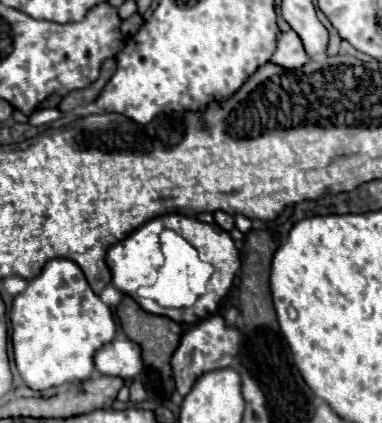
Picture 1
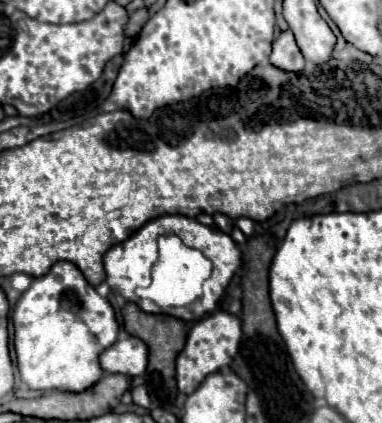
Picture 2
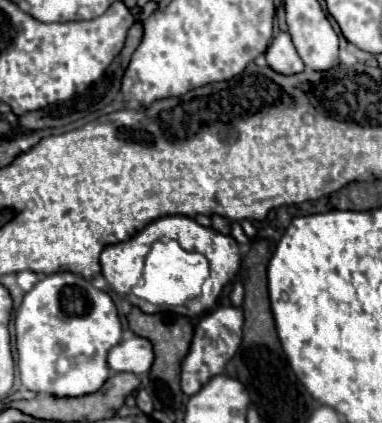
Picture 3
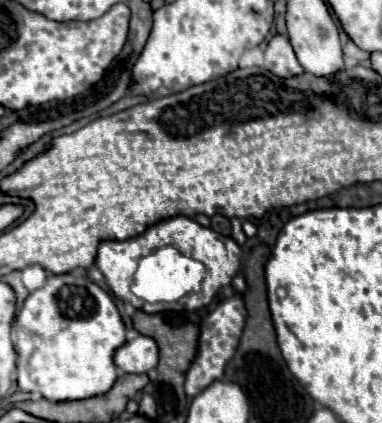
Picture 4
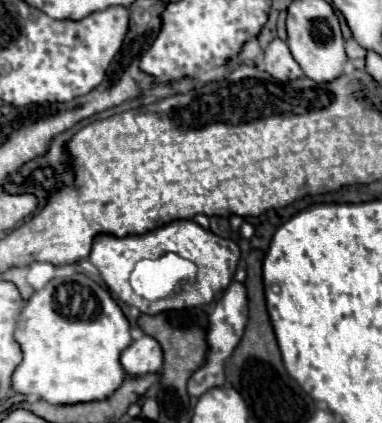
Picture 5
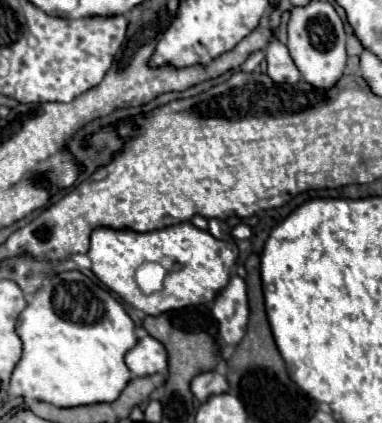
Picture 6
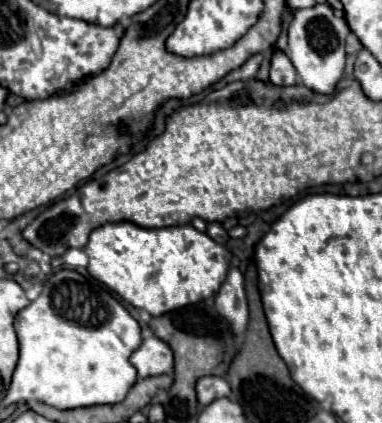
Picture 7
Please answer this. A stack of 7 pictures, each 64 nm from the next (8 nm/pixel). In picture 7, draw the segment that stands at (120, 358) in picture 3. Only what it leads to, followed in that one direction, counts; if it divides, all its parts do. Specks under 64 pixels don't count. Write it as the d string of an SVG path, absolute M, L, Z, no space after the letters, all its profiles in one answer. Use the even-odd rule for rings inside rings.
M156 336L142 340L138 350L130 356L130 364L138 370L140 378L172 374L172 350Z

